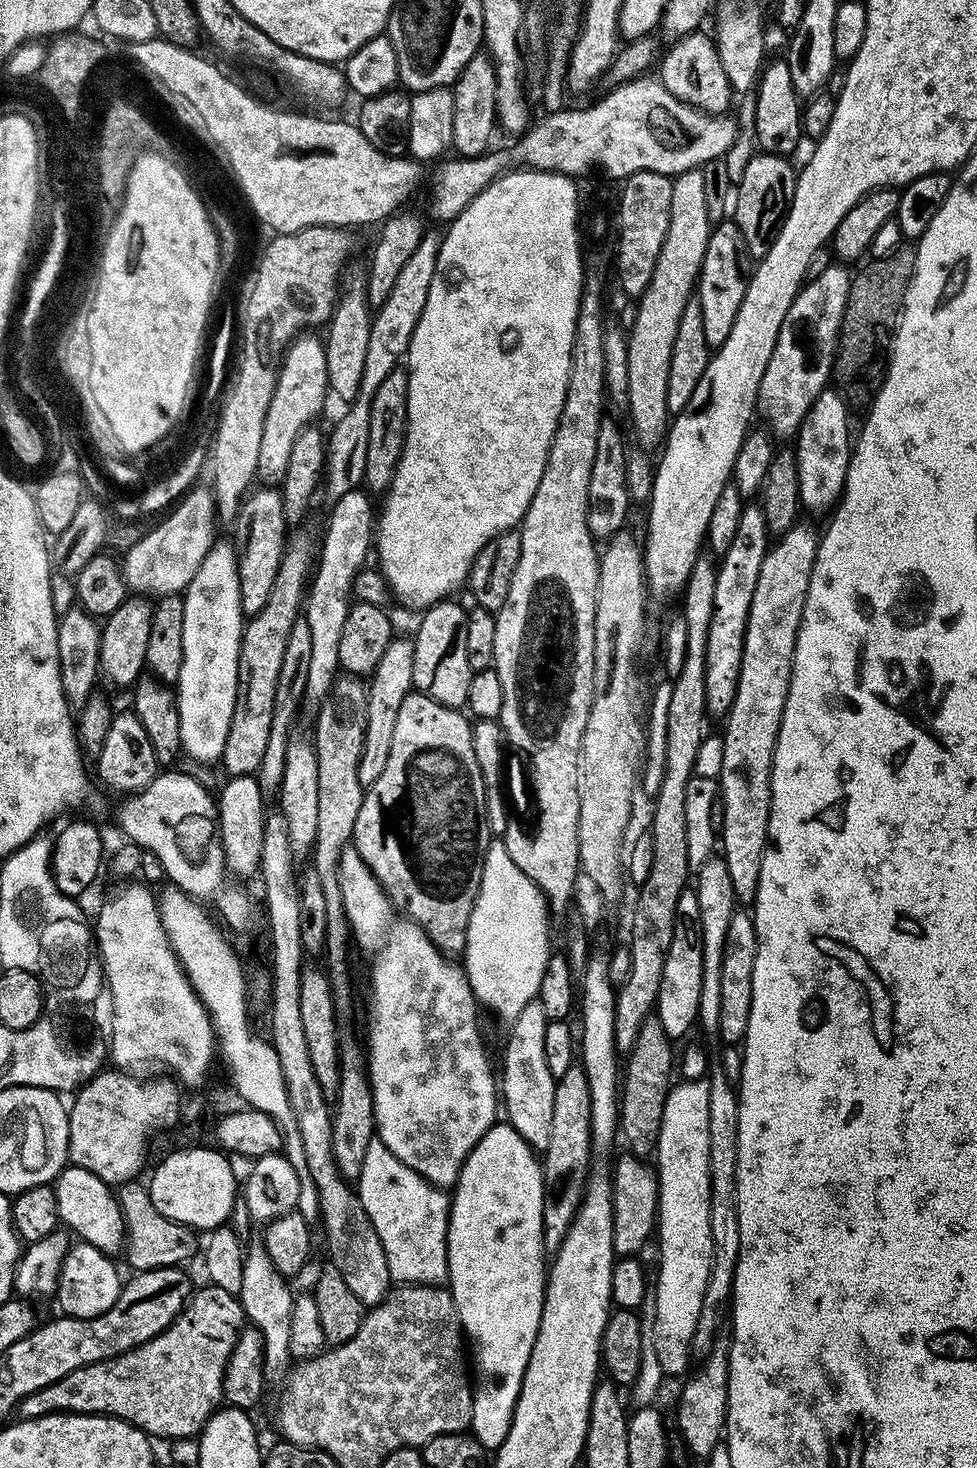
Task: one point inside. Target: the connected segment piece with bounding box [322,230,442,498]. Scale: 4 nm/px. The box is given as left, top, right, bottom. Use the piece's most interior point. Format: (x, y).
(393, 323)

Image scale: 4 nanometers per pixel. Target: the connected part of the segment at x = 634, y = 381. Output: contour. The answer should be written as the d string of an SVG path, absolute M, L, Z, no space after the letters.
M700 168L678 174L670 190L670 226L666 230L666 242L662 242L662 254L658 254L650 286L638 297L634 328L627 333L630 386L626 411L632 415L636 436L644 444L659 445L670 427L666 406L670 354L674 354L674 338L678 335L678 322L682 322L682 310L686 310L686 302L697 289L706 242L713 227L706 210L705 182Z

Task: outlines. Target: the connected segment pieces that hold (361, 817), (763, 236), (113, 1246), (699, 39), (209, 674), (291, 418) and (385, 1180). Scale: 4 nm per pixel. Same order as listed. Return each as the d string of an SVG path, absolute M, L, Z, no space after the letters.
M413 690L409 692L406 698L402 698L398 719L394 721L394 742L390 742L390 759L386 761L386 770L382 770L382 774L378 774L378 782L371 784L365 791L362 810L358 810L358 822L354 822L354 834L351 838L351 843L357 854L366 862L366 866L370 866L377 882L384 887L384 893L391 900L392 907L396 909L397 913L413 920L432 939L437 950L449 958L459 957L466 946L468 923L470 922L470 914L474 910L474 902L478 898L484 859L488 844L494 839L493 830L488 824L490 807L488 796L490 796L490 792L484 787L482 770L478 766L478 758L474 756L472 726L473 721L461 709L442 706L438 702L434 702L434 698L423 696L420 692Z
M755 153L748 162L740 184L734 188L734 219L742 230L742 238L746 238L748 255L752 258L763 258L774 246L774 238L784 225L784 217L788 215L788 207L792 205L796 189L796 168L787 157Z
M66 1166L60 1171L52 1184L54 1198L58 1198L60 1223L69 1233L77 1232L85 1244L94 1246L103 1253L114 1256L123 1249L125 1241L125 1224L117 1195L98 1174L82 1170L75 1166Z
M704 30L687 32L685 36L673 39L672 44L659 57L658 78L674 94L674 98L701 108L704 112L724 114L729 111L728 103L734 99L730 82L726 78L726 70L722 70L722 58L718 58L715 39Z
M213 543L206 554L198 574L182 593L184 613L182 614L182 674L174 685L178 706L178 722L182 722L183 755L200 764L219 761L226 746L226 734L230 734L230 718L234 718L234 706L238 694L238 654L246 617L242 610L242 594L238 586L238 562L236 550L231 543Z
M316 334L297 336L292 345L284 351L284 358L280 361L274 398L270 398L270 410L266 410L266 423L262 425L262 443L258 445L256 474L268 486L279 485L284 479L298 434L315 421L312 419L323 410L324 399L329 399L330 396L324 340L312 335Z
M373 1137L366 1148L362 1162L362 1173L356 1181L356 1193L366 1210L367 1217L374 1223L374 1230L381 1239L386 1253L387 1266L395 1283L443 1285L448 1278L448 1228L451 1212L451 1197L429 1183L394 1157L380 1137Z

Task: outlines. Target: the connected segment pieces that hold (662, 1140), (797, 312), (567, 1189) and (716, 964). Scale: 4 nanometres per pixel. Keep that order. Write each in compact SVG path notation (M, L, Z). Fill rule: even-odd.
M707 1079L684 1080L677 1083L668 1092L662 1114L662 1130L656 1143L654 1153L654 1171L660 1181L660 1210L658 1213L658 1240L660 1236L660 1273L654 1276L654 1300L656 1296L656 1333L654 1334L654 1350L658 1350L658 1366L662 1366L665 1377L683 1377L689 1371L688 1359L693 1359L692 1339L698 1326L698 1314L702 1310L702 1298L706 1294L706 1286L712 1269L712 1239L710 1238L710 1086Z
M833 262L818 278L808 280L794 302L790 302L782 330L778 330L778 342L774 342L774 354L770 354L770 362L766 362L766 374L762 374L756 399L759 415L768 419L767 427L773 437L795 437L818 394L829 387L851 282L849 269L843 263Z
M573 1066L562 1074L554 1090L554 1122L550 1126L550 1146L542 1154L544 1169L544 1201L542 1230L544 1247L549 1253L560 1251L562 1242L578 1214L594 1164L590 1134L590 1082L583 1067ZM593 1163L593 1164L592 1164ZM592 1164L592 1165L591 1165ZM589 1167L589 1168L588 1168Z
M711 858L702 865L694 876L694 891L698 898L698 914L702 926L702 998L698 1028L704 1031L703 1043L709 1049L721 1047L718 1030L718 1014L722 1010L722 954L726 946L726 929L730 926L730 918L738 911L738 901L734 894L734 886L730 886L730 870L726 870L726 862L722 858Z

